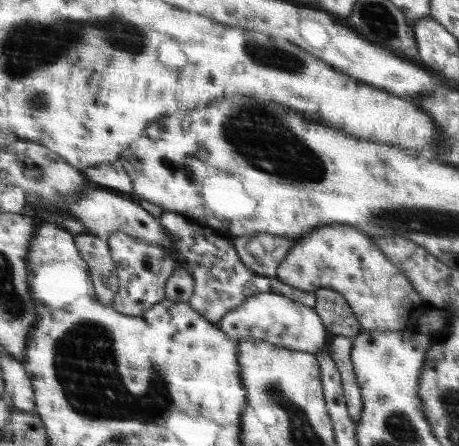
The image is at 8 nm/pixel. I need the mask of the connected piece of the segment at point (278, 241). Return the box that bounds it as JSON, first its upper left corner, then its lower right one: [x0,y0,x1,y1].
[230,232,298,277]

